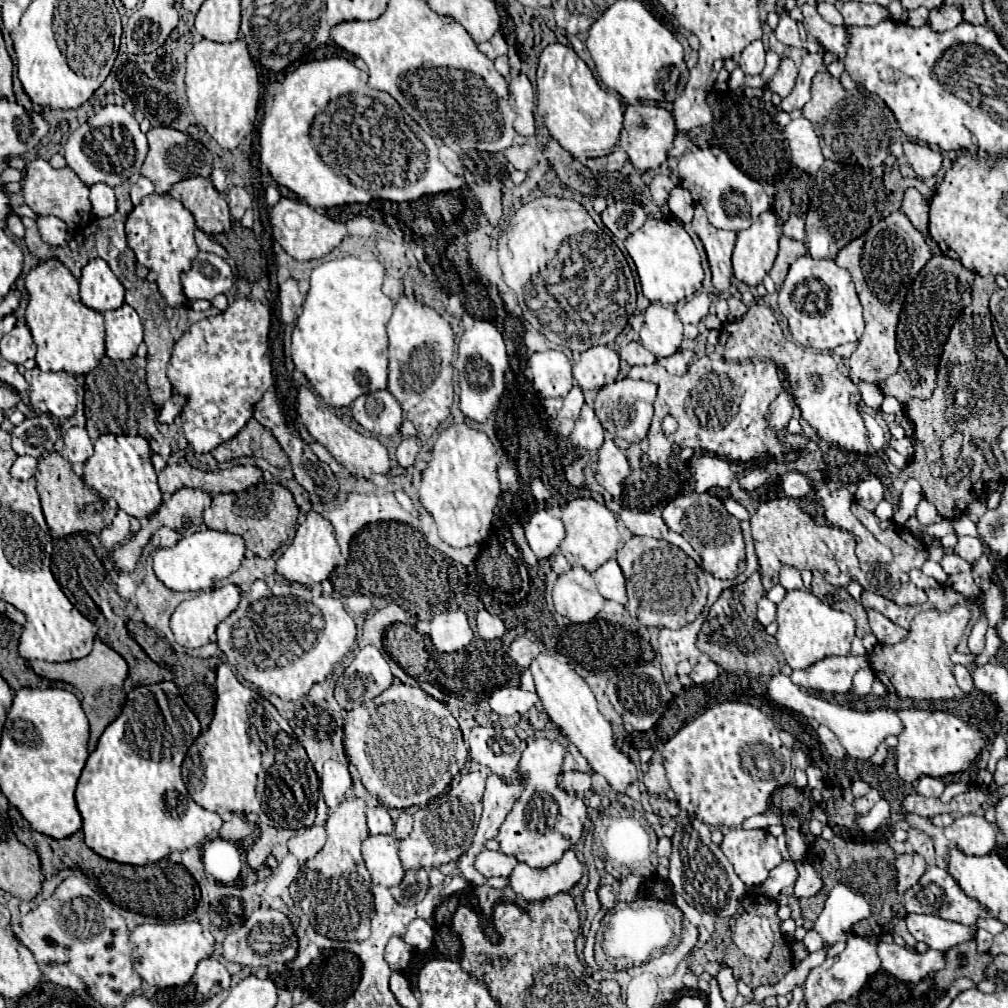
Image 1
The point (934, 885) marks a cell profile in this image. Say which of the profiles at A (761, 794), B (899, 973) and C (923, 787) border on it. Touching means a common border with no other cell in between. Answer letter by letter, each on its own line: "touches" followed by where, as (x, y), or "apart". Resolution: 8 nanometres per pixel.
A: apart
B: apart
C: apart

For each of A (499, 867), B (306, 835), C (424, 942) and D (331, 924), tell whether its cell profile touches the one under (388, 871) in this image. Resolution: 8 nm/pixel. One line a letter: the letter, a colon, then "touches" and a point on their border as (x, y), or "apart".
A: apart
B: apart
C: apart
D: touches (364, 860)

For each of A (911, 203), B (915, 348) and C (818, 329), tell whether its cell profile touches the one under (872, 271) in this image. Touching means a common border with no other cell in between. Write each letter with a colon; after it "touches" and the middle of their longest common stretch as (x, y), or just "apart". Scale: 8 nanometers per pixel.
A: touches (911, 223)
B: touches (896, 344)
C: touches (856, 294)

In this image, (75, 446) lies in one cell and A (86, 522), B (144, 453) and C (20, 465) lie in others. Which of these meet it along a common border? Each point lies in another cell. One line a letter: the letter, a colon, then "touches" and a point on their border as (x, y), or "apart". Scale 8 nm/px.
A: touches (66, 458)
B: touches (92, 453)
C: apart

